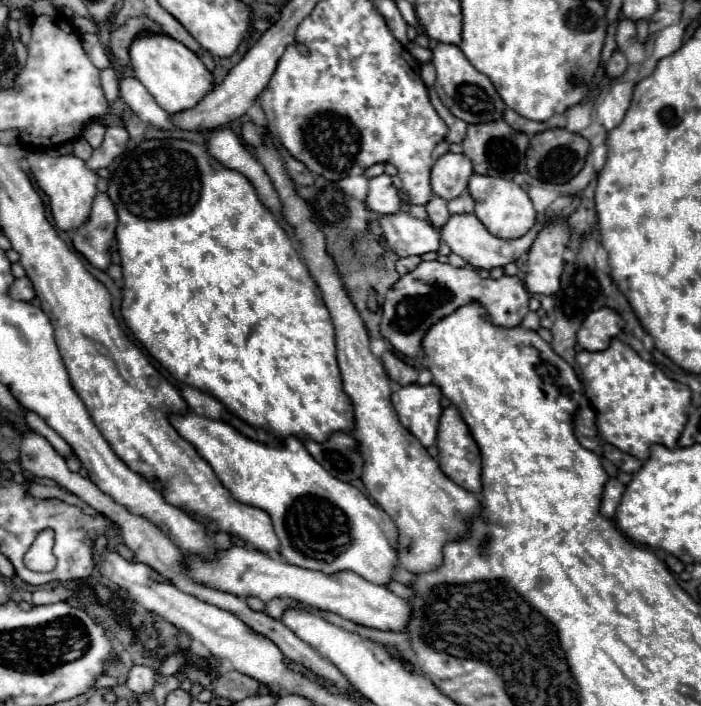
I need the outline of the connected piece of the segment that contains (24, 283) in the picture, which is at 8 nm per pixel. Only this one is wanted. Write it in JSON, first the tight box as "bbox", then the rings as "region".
{"bbox":[12,275,36,301],"region":[[[26,275],[14,281],[14,285],[12,285],[12,297],[14,299],[22,299],[22,301],[32,301],[36,297],[36,293],[32,289],[32,283],[30,283],[30,279]]]}

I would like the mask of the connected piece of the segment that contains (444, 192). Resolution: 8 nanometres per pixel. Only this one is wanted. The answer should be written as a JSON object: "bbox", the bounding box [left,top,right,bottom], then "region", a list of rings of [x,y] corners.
{"bbox":[432,153,472,201],"region":[[[446,153],[442,155],[432,167],[432,193],[450,201],[460,197],[466,187],[468,179],[472,177],[472,163],[466,155]]]}

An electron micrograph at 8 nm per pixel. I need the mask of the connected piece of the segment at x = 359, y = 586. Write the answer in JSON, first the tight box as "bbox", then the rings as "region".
{"bbox":[188,545,408,631],"region":[[[232,545],[228,551],[220,551],[220,555],[224,555],[224,559],[220,559],[220,567],[204,567],[204,563],[196,563],[196,559],[188,555],[192,579],[208,587],[216,587],[220,591],[238,595],[242,599],[250,595],[256,595],[262,601],[270,601],[276,597],[290,597],[320,611],[336,613],[364,627],[374,627],[380,631],[404,631],[404,619],[408,619],[408,603],[390,593],[384,585],[368,583],[366,579],[362,579],[352,571],[338,571],[332,575],[324,575],[322,571],[312,571],[306,567],[286,563],[276,555],[236,545]]]}

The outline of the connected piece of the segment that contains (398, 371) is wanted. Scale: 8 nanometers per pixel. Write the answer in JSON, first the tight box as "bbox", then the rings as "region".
{"bbox":[382,353,418,385],"region":[[[384,353],[382,355],[382,363],[384,363],[384,369],[388,373],[388,377],[398,383],[398,385],[412,385],[418,381],[418,371],[412,369],[410,365],[406,365],[404,361],[400,361],[396,355],[392,353]]]}

